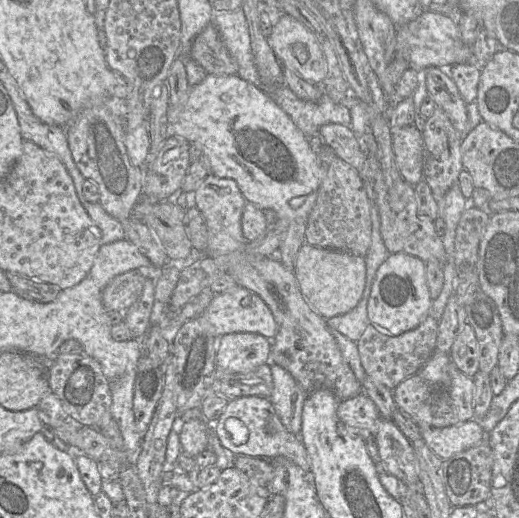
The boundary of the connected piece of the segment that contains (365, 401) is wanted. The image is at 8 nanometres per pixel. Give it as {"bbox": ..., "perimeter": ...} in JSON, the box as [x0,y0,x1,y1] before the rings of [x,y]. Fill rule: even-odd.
{"bbox":[337,392,383,440],"perimeter":[[[365,392],[341,400],[337,407],[337,416],[363,440],[376,440],[383,419],[375,403]]]}

